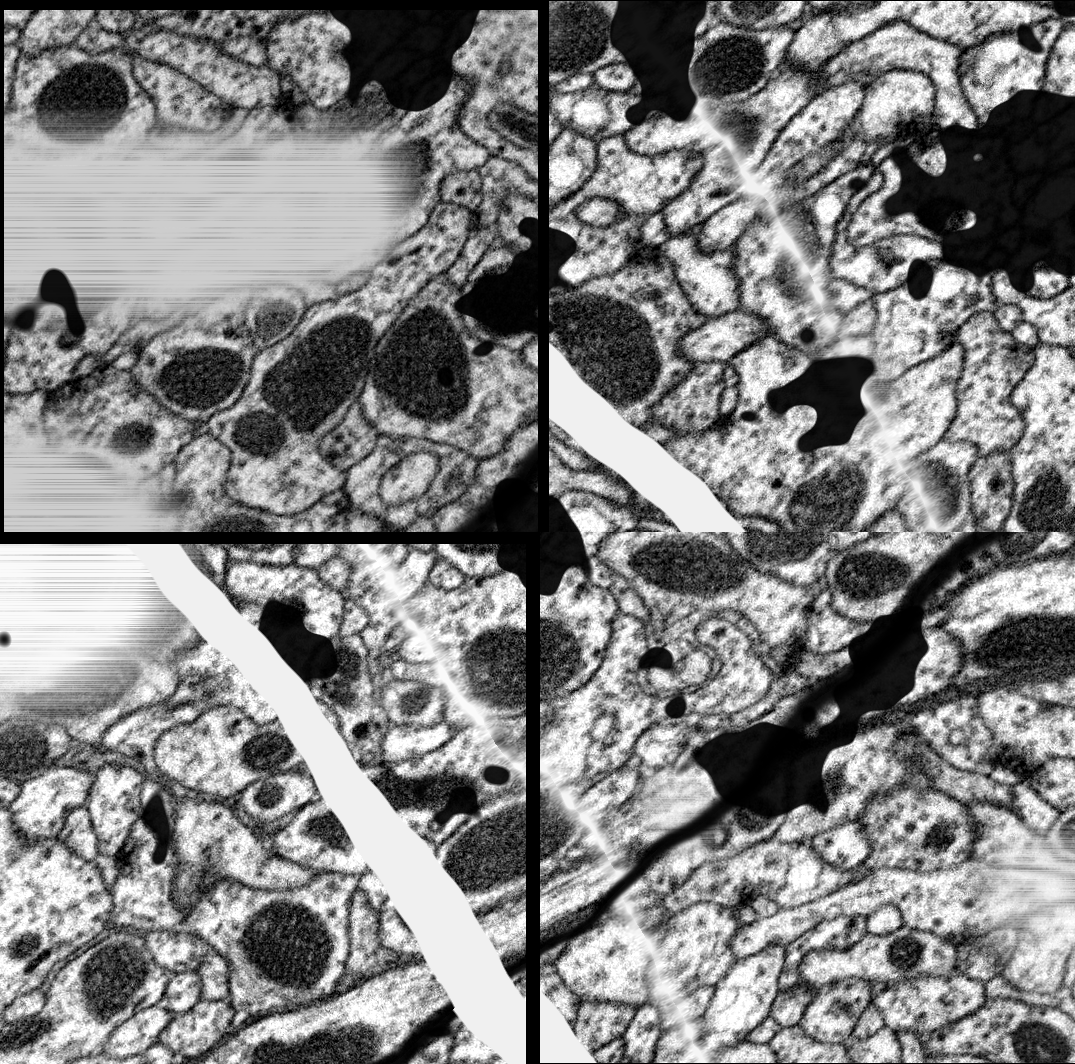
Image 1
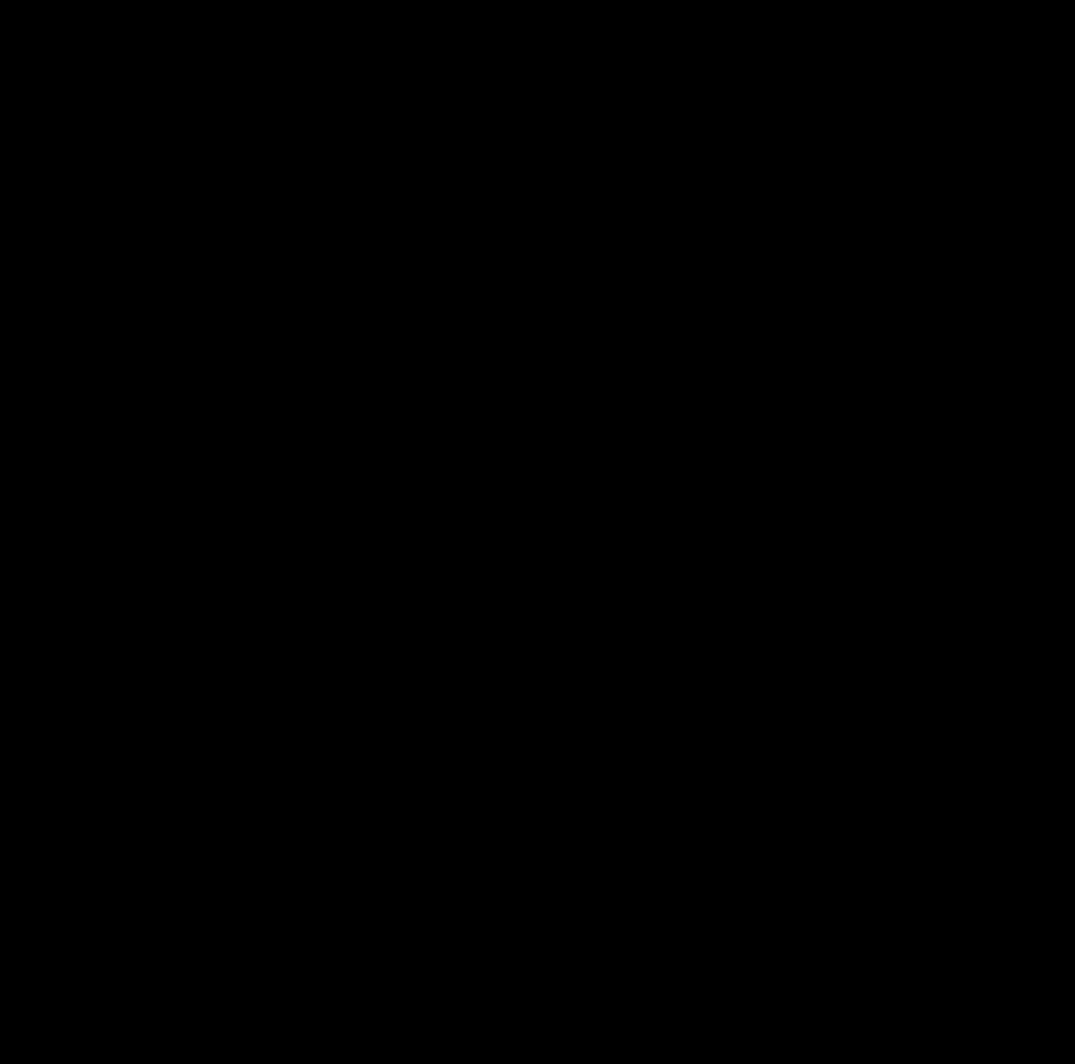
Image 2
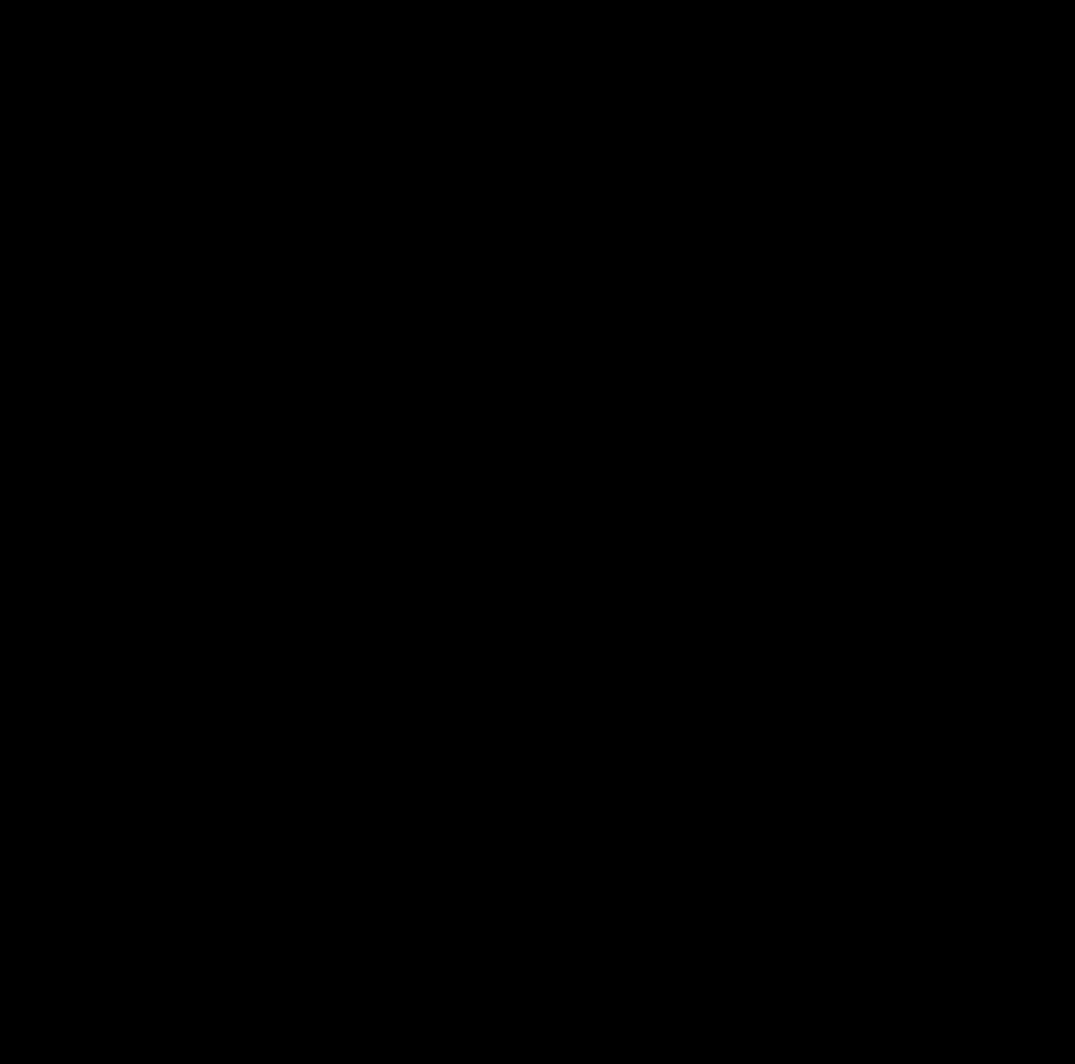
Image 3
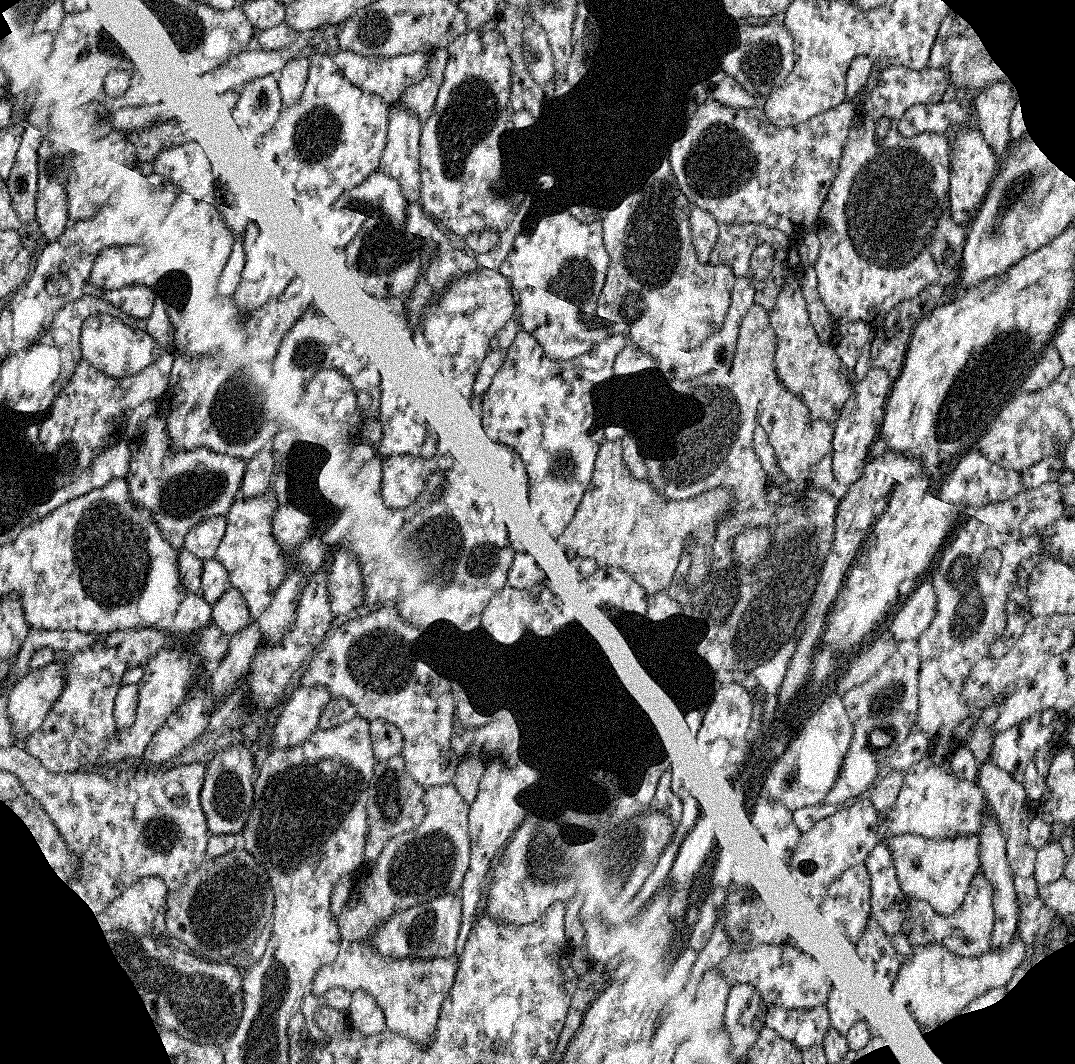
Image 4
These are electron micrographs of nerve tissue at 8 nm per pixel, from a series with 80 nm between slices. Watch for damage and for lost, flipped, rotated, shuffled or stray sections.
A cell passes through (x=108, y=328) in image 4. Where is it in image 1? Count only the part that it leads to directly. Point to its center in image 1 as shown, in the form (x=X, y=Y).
(x=901, y=105)

